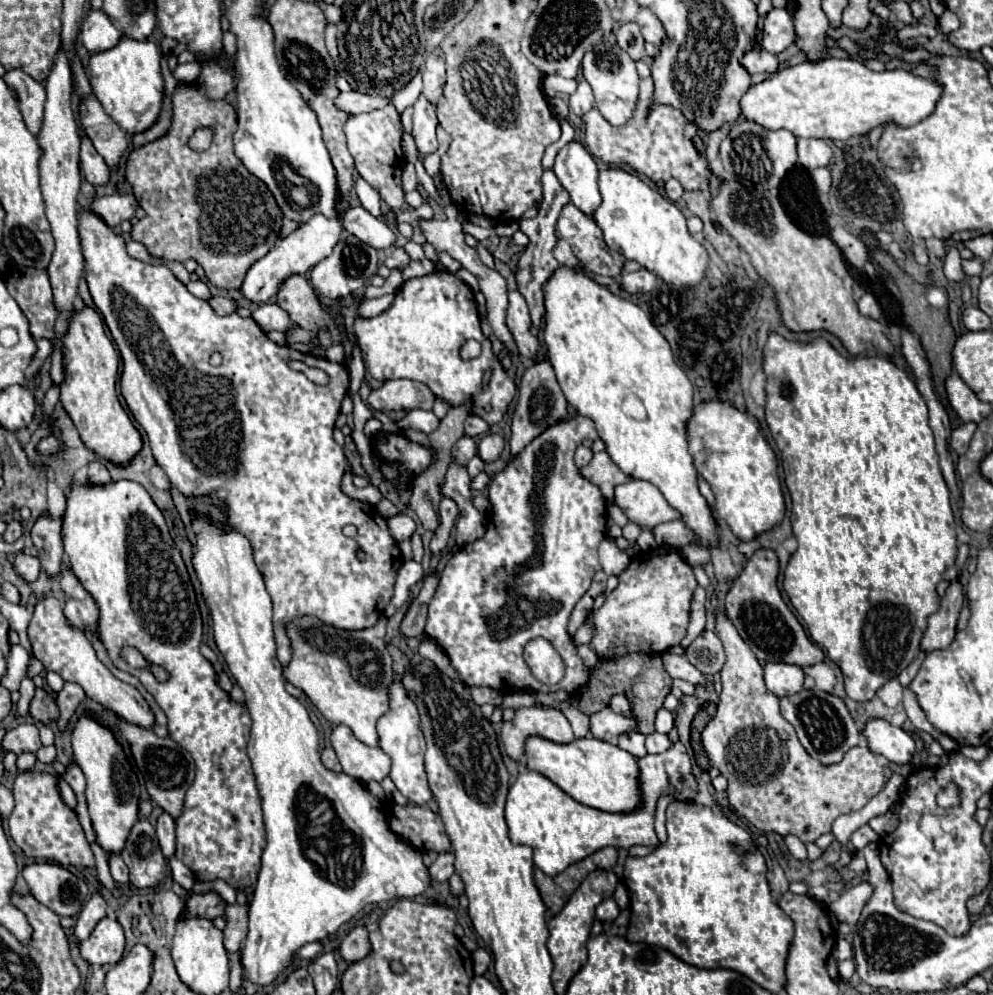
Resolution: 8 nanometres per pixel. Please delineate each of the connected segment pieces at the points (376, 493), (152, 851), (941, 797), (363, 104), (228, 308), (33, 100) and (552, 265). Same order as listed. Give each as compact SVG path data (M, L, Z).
M343 477L341 489L343 489L349 497L359 499L359 501L363 501L363 503L371 503L371 505L377 505L377 503L383 499L383 495L381 495L381 491L379 491L377 485L369 483L367 487L355 487L351 477Z
M137 821L133 825L121 857L129 867L129 881L137 889L147 889L163 881L167 863L157 843L155 827L149 821Z
M949 783L947 787L943 787L939 793L937 793L937 805L939 807L955 807L961 803L961 795L959 795L959 787Z
M341 93L335 99L335 105L347 113L365 113L365 111L373 111L373 109L383 109L385 105L393 103L391 97L369 97L367 93Z
M213 297L211 301L209 301L209 305L219 313L219 315L229 315L229 313L235 313L235 303L231 301L231 299L227 299L227 297Z
M13 69L5 73L5 83L15 91L17 105L23 115L25 127L37 135L43 123L43 105L45 105L45 87L21 69Z
M545 169L545 171L543 171L541 183L543 183L543 201L541 201L539 215L537 215L535 219L521 219L521 221L519 221L519 229L531 239L531 243L527 245L527 249L523 251L523 255L519 257L519 265L517 265L517 273L515 273L519 291L521 291L521 295L527 299L527 305L529 305L531 319L533 319L533 325L535 325L535 327L541 325L541 317L543 317L543 313L545 313L545 307L543 307L543 285L545 285L545 281L551 277L551 273L553 273L555 269L559 269L559 263L557 263L557 259L553 257L553 247L555 247L555 243L557 243L557 237L555 237L557 217L559 217L563 205L569 203L569 193L565 193L565 187L557 181L553 169Z

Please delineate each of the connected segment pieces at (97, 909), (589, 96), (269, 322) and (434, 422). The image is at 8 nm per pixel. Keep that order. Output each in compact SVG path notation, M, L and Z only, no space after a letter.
M99 893L93 895L83 905L83 909L81 909L79 917L77 917L77 923L75 923L75 943L77 945L91 935L95 925L105 917L105 909L107 909L107 903L105 903L105 899Z
M579 81L577 91L575 91L575 93L571 95L571 99L569 99L569 109L571 109L575 115L581 117L583 113L591 111L593 103L595 103L595 99L593 99L593 91L591 91L589 83L587 83L587 81Z
M263 303L257 309L251 311L251 317L257 321L257 325L269 333L269 331L281 331L287 333L291 329L289 315L277 305L277 303Z
M415 409L415 411L409 411L397 425L401 429L417 429L417 431L423 431L423 433L433 433L437 427L439 427L439 417L435 417L431 411L421 411L421 409Z

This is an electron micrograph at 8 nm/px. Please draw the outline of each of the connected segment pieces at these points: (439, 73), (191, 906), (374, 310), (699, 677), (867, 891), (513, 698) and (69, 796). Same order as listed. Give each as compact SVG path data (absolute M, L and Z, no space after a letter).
M437 47L433 53L425 59L425 71L423 71L423 95L429 103L437 103L445 85L445 55Z
M205 893L205 895L191 895L185 903L185 913L189 913L189 917L209 917L215 919L219 915L223 915L225 911L225 903L221 901L221 897L217 893Z
M383 295L377 299L363 299L357 307L359 317L377 317L393 303L393 295Z
M671 651L667 653L661 653L661 659L663 659L663 665L665 665L665 671L671 675L671 677L679 677L683 681L689 681L693 685L701 685L705 683L705 677L699 669L695 669L687 657L681 657L681 655L675 655Z
M861 881L857 885L849 887L847 891L843 891L837 899L833 899L833 903L829 905L829 909L835 913L837 921L855 925L857 919L859 919L859 915L861 915L863 905L871 897L871 893L873 893L873 887L867 881Z
M509 693L509 695L505 695L503 697L503 703L499 705L499 709L503 711L503 709L521 709L521 707L531 707L531 705L537 705L535 703L535 699L533 699L533 695L529 695L529 693Z
M57 777L57 789L61 789L61 799L73 809L73 807L77 805L77 799L75 799L73 789L69 787L69 783L67 783L63 777Z

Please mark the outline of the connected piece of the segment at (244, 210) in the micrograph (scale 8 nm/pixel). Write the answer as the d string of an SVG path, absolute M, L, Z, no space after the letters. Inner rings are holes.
M179 85L173 95L173 127L163 139L147 143L135 149L127 161L127 181L139 205L145 209L147 217L133 225L131 237L149 247L151 255L173 261L195 259L203 269L207 279L219 289L241 289L241 281L249 267L259 261L277 243L281 231L283 213L277 207L273 195L255 175L251 175L241 161L235 161L233 153L233 133L237 129L237 115L227 101L209 101L203 97L197 85ZM195 129L213 129L211 147L203 153L189 149L187 141Z

